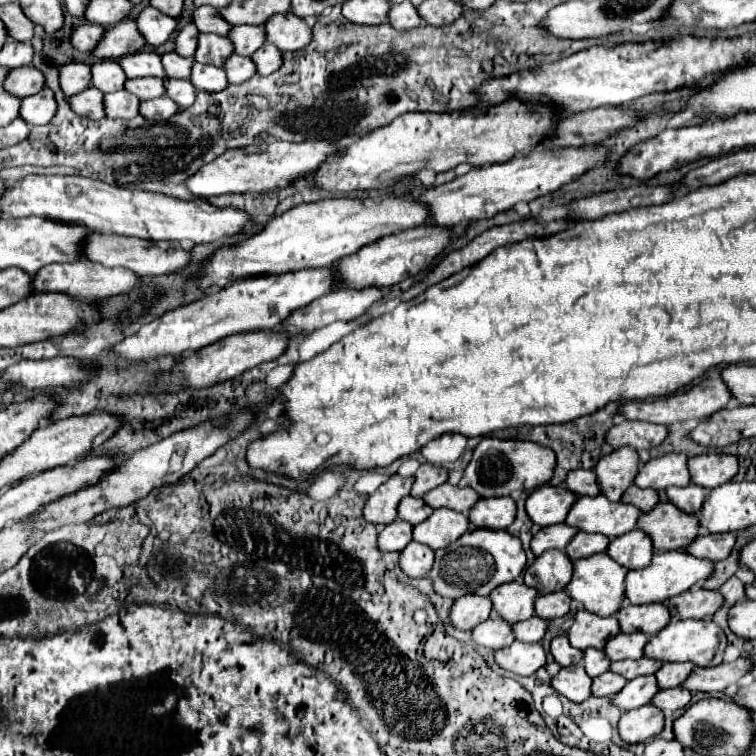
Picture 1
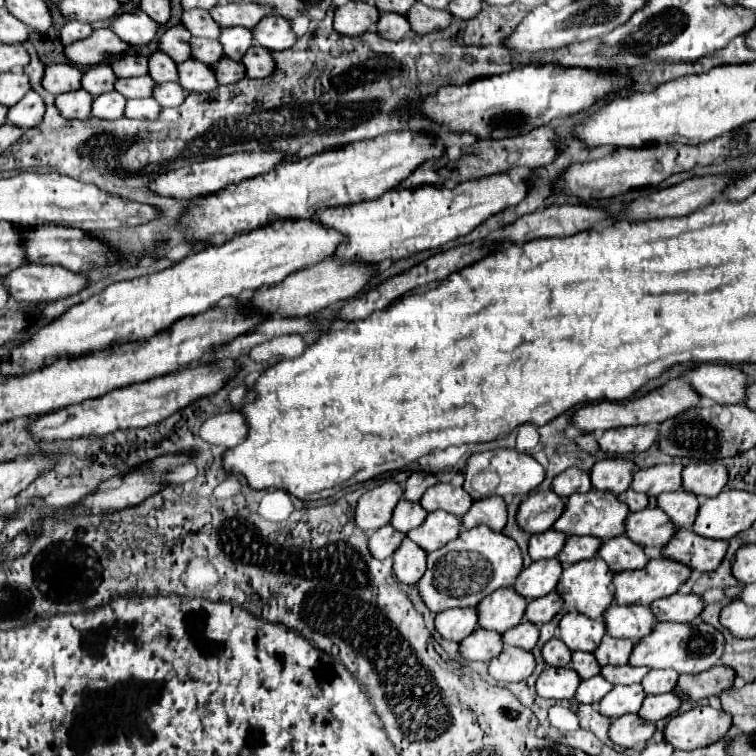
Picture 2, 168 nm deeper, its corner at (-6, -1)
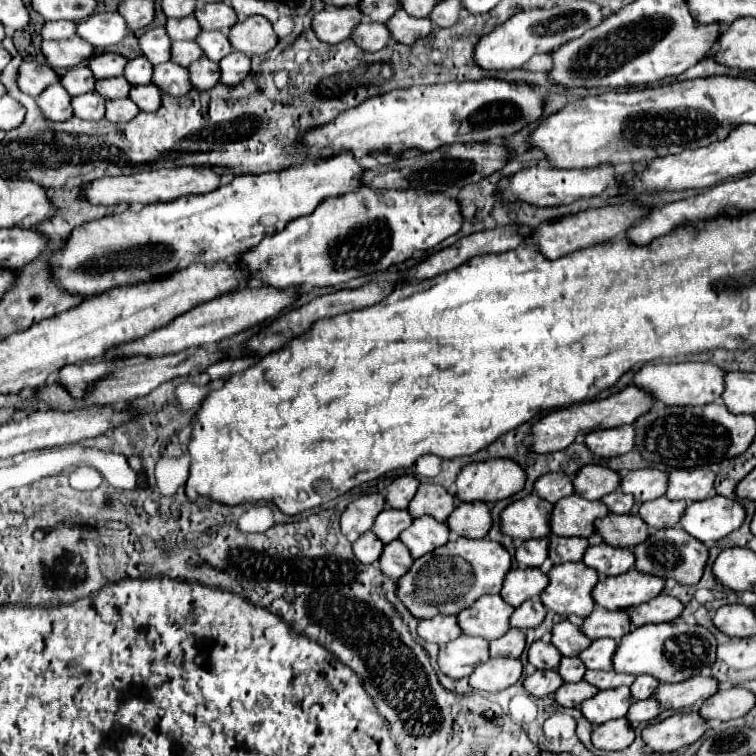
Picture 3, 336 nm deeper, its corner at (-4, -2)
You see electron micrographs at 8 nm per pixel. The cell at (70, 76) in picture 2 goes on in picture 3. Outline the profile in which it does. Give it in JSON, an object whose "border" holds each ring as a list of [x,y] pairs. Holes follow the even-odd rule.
{"border":[[[24,62],[20,66],[18,86],[22,86],[22,92],[34,98],[42,94],[50,84],[56,84],[56,82],[60,82],[60,76],[46,64],[38,66],[38,62]]]}

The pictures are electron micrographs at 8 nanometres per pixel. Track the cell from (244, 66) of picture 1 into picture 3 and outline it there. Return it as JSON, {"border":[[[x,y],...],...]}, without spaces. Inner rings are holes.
{"border":[[[208,58],[196,60],[190,64],[190,80],[194,80],[194,88],[198,90],[210,90],[220,82],[220,66],[218,62],[212,62]]]}

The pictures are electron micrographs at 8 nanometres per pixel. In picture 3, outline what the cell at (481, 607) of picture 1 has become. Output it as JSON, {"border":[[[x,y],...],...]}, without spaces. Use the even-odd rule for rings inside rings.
{"border":[[[434,616],[430,620],[420,620],[418,636],[426,642],[448,644],[450,640],[462,636],[462,628],[458,626],[456,616]]]}

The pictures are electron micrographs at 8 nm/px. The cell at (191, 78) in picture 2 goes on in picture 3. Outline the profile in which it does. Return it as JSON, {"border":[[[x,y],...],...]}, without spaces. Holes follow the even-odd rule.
{"border":[[[166,62],[166,64],[158,64],[154,68],[154,84],[172,96],[184,96],[186,92],[190,92],[194,86],[190,82],[190,72],[174,62]]]}

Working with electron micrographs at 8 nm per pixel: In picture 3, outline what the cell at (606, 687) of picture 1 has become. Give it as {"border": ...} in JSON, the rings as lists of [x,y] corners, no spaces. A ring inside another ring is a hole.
{"border":[[[582,680],[582,682],[576,682],[576,684],[562,684],[562,688],[558,688],[558,692],[554,694],[554,698],[556,698],[556,702],[560,706],[578,708],[578,704],[582,704],[584,700],[588,700],[596,692],[598,692],[598,688],[594,688],[592,684],[588,684],[586,680]]]}

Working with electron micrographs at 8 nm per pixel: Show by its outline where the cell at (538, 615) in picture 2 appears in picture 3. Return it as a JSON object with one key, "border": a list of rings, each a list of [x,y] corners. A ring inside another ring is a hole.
{"border":[[[532,598],[514,610],[514,614],[510,616],[510,626],[520,628],[520,630],[528,630],[528,628],[540,626],[544,622],[544,618],[546,618],[546,608],[544,608],[542,600]]]}

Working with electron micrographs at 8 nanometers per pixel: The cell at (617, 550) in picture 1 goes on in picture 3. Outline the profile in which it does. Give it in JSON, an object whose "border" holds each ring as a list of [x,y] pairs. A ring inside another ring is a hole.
{"border":[[[600,542],[596,546],[590,546],[582,560],[586,566],[598,570],[600,576],[618,576],[634,568],[636,556],[632,550],[626,548],[614,548],[606,542]]]}

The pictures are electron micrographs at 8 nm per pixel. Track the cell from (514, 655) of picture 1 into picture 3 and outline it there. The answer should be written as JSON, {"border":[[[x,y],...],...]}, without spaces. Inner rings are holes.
{"border":[[[490,658],[470,674],[470,686],[484,692],[500,692],[516,684],[522,676],[518,658]]]}

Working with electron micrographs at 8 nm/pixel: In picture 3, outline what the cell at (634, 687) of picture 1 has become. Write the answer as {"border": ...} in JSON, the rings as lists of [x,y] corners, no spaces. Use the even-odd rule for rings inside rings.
{"border":[[[622,686],[614,690],[600,690],[594,698],[586,700],[586,704],[582,704],[580,710],[590,720],[592,726],[600,726],[608,720],[626,716],[630,704],[632,704],[630,688]]]}

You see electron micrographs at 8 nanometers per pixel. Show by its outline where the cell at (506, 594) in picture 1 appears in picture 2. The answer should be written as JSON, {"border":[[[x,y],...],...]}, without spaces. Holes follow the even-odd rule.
{"border":[[[498,589],[476,605],[478,627],[504,633],[522,621],[526,605],[528,601],[514,589]]]}

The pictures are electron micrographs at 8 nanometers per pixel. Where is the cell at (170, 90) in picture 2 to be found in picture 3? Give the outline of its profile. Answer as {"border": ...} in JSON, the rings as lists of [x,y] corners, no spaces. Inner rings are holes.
{"border":[[[154,84],[148,86],[134,86],[134,92],[130,92],[130,98],[144,110],[154,112],[162,106],[162,90],[158,90]]]}

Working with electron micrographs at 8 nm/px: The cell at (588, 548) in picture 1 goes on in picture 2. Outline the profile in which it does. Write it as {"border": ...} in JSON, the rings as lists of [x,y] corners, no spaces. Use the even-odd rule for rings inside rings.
{"border":[[[570,535],[570,537],[566,539],[564,549],[558,553],[558,559],[560,559],[562,567],[568,567],[568,565],[572,565],[572,563],[576,563],[576,561],[596,557],[596,551],[600,549],[600,545],[602,545],[600,539]]]}

